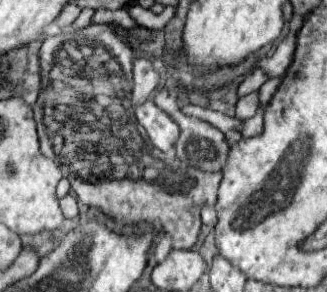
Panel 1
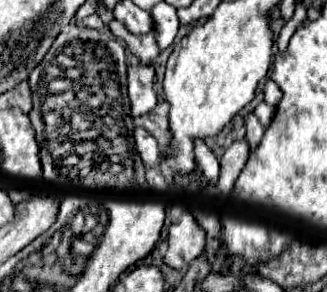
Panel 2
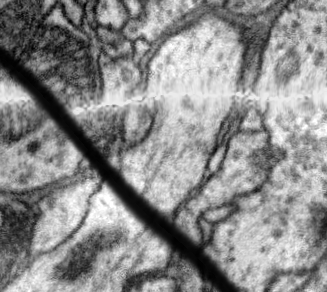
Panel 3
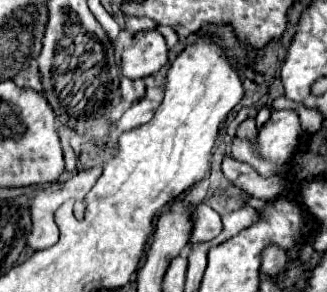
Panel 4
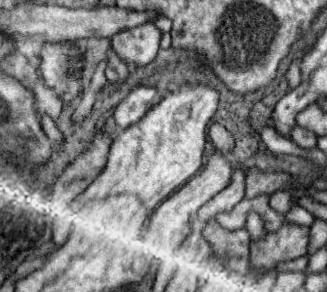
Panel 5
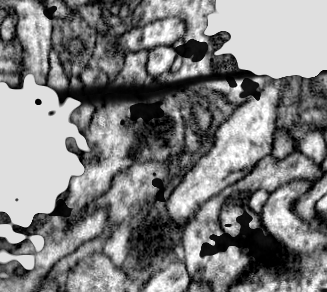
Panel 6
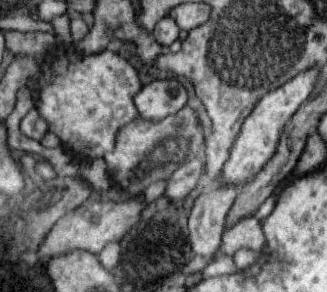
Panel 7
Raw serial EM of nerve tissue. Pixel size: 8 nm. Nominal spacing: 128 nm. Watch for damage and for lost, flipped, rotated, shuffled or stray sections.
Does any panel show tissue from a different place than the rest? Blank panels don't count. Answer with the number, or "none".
none

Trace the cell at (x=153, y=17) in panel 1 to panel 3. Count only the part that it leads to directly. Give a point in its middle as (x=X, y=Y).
(x=110, y=12)

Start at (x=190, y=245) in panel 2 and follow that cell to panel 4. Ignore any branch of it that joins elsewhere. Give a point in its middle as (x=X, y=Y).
(x=175, y=282)

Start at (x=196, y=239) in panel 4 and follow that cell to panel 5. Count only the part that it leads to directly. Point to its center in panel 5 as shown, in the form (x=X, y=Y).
(x=237, y=246)

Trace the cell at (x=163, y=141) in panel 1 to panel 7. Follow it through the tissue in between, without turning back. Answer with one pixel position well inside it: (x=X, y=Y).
(x=159, y=100)

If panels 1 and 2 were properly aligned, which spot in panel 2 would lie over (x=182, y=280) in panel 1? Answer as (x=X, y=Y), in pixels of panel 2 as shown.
(x=187, y=253)

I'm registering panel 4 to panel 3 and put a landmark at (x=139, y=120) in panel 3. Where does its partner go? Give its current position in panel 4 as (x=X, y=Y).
(x=146, y=110)

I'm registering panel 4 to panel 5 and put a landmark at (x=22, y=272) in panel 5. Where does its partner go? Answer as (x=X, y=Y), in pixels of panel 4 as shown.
(x=13, y=269)

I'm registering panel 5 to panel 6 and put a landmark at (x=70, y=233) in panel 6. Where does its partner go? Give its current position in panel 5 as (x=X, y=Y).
(x=80, y=245)

